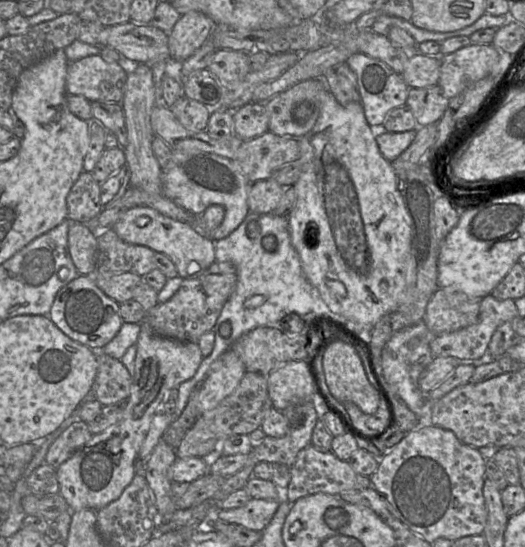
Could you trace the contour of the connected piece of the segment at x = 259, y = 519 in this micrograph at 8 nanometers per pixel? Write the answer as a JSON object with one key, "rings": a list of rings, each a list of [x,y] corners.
{"rings":[[[252,498],[247,504],[234,509],[219,510],[218,519],[239,524],[253,531],[263,531],[270,523],[280,505],[280,500]]]}

